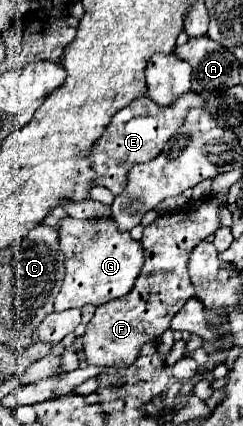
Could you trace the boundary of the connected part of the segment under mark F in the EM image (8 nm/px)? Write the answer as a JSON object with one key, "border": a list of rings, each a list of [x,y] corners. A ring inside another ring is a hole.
{"border":[[[207,197],[197,207],[189,207],[177,213],[159,215],[149,227],[143,229],[141,245],[145,249],[145,265],[137,283],[125,299],[115,299],[97,307],[95,317],[87,325],[87,333],[81,337],[87,363],[101,367],[129,367],[141,353],[141,347],[155,341],[163,331],[169,329],[173,315],[191,299],[193,283],[189,281],[187,261],[203,239],[213,235],[221,227],[221,209],[227,201]]]}

